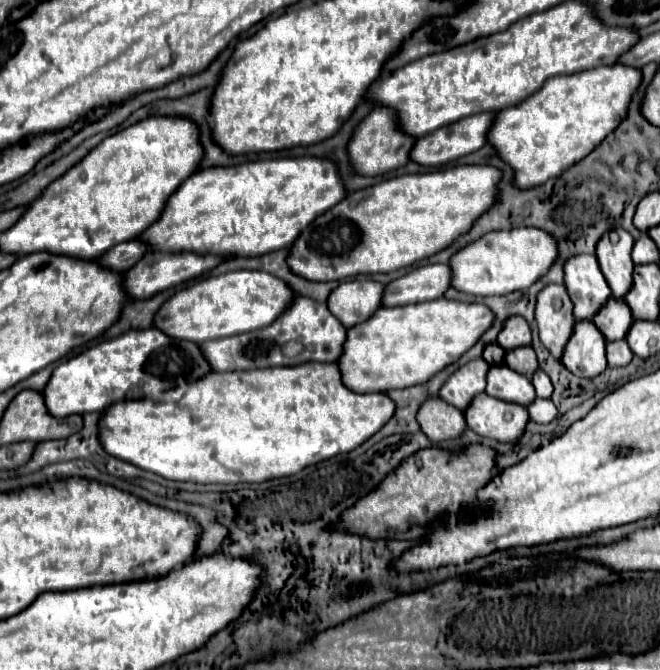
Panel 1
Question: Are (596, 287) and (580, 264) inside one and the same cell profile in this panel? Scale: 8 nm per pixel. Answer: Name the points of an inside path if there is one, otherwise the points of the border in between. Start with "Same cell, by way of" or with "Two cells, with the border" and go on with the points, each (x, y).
Same cell, by way of (596, 285)

